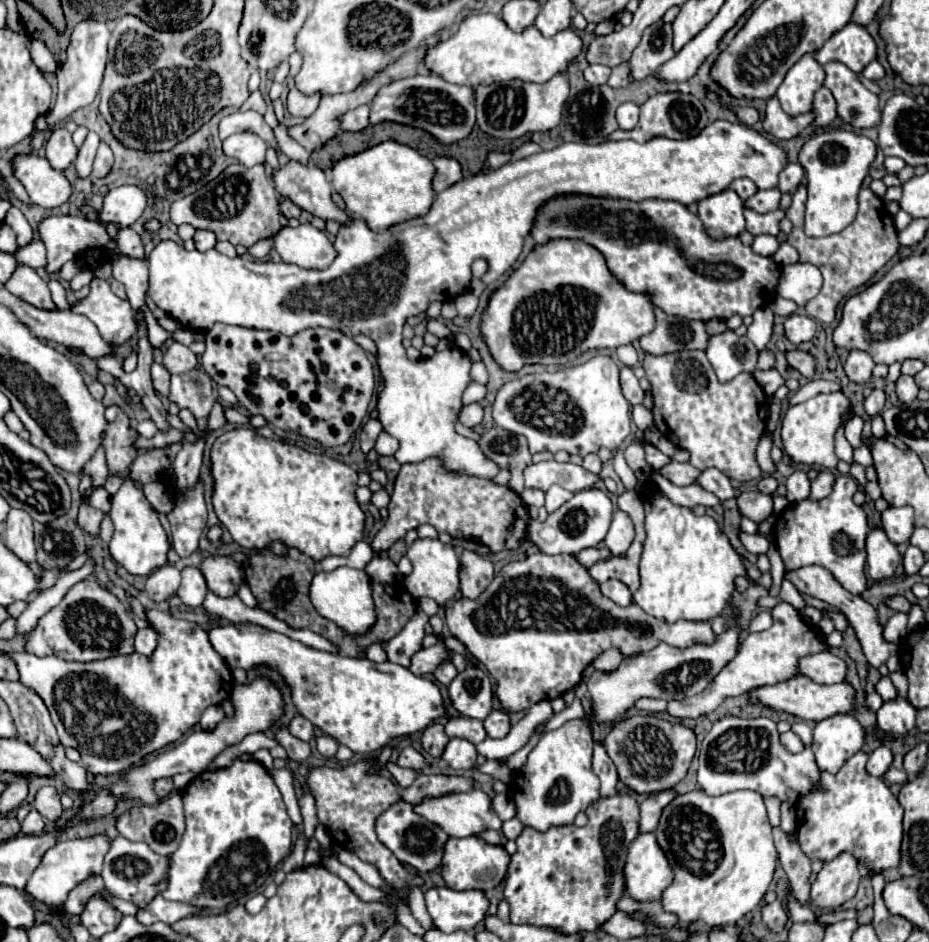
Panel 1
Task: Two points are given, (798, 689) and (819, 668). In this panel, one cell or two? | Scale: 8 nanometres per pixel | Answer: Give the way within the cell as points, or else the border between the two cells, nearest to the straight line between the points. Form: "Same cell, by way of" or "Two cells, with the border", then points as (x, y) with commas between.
Two cells, with the border (801, 675), (809, 676), (812, 680), (814, 680), (814, 682), (818, 682), (818, 684), (832, 685), (844, 681)

